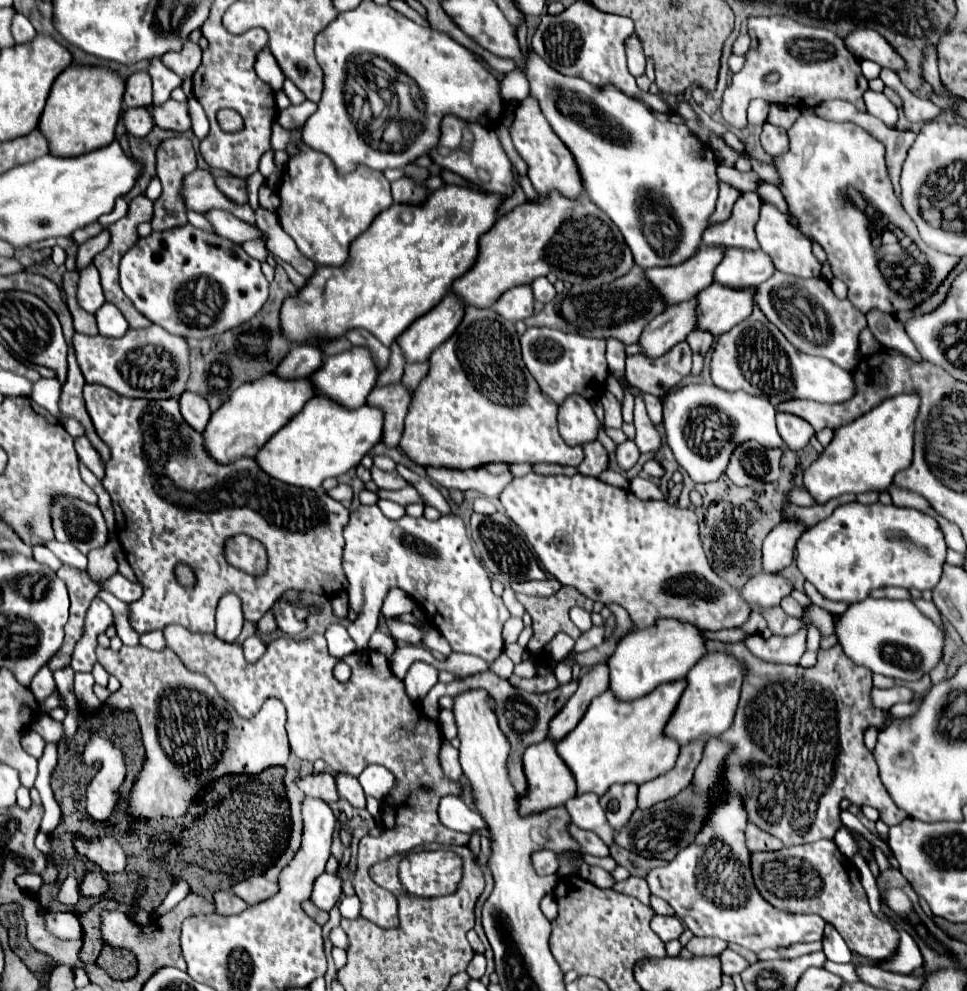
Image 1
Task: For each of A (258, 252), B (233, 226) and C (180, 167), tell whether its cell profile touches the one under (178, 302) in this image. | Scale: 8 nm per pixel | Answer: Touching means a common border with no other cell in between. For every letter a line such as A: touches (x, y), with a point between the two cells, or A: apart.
A: touches (249, 254)
B: touches (227, 238)
C: touches (171, 227)

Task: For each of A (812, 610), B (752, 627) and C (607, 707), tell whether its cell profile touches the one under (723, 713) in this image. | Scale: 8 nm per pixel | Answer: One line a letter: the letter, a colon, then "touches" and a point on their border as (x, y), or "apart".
A: apart
B: apart
C: touches (671, 714)

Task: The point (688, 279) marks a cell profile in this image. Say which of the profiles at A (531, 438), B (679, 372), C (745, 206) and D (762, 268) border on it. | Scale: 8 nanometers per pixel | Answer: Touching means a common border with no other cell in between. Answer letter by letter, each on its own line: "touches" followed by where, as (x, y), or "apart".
A: apart
B: apart
C: touches (713, 246)
D: touches (717, 265)

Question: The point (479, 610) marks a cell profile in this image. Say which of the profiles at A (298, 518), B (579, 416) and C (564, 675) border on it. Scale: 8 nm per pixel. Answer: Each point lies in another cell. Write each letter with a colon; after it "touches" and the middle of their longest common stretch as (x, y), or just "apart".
A: touches (342, 552)
B: apart
C: apart

